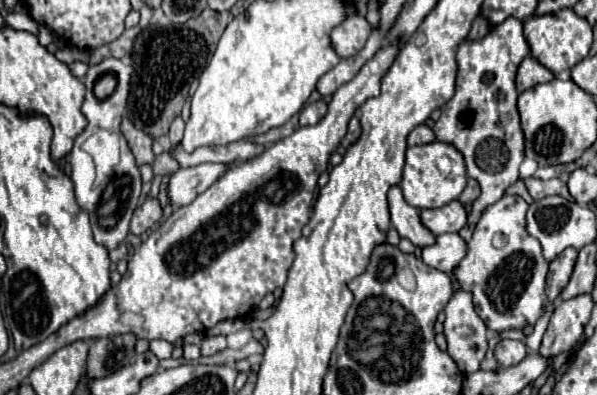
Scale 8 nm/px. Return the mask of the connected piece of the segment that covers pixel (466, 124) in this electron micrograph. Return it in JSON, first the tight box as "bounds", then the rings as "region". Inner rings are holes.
{"bounds":[435,18,529,240],"region":[[[507,18],[495,26],[485,38],[463,42],[457,50],[457,84],[455,96],[441,108],[441,118],[435,122],[435,136],[439,142],[455,146],[467,166],[467,176],[481,184],[481,196],[471,204],[469,222],[459,232],[469,240],[483,210],[497,202],[505,190],[519,180],[519,166],[523,162],[523,130],[517,110],[515,74],[523,58],[529,56],[529,44],[523,36],[523,24],[517,18]]]}

